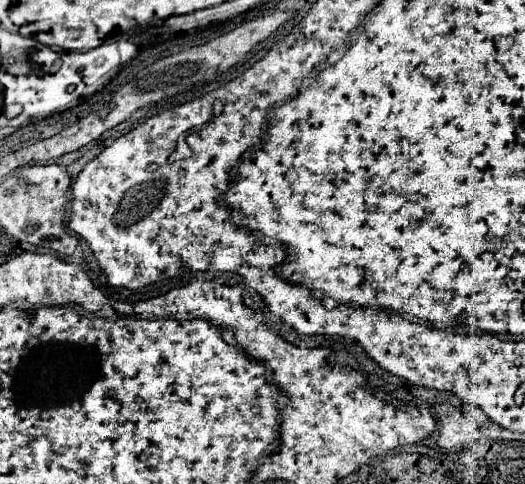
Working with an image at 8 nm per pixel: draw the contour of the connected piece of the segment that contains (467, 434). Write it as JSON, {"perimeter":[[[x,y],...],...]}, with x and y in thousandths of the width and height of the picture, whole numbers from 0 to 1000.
{"perimeter":[[[861,837],[830,841],[834,919],[850,928],[880,928],[914,907],[914,886],[895,857],[876,853]]]}

